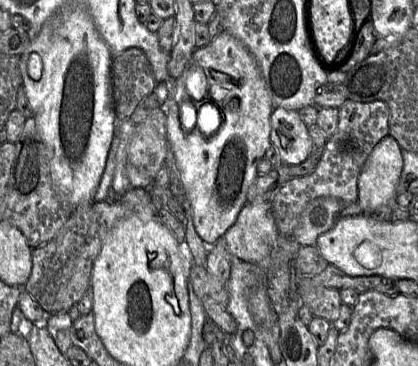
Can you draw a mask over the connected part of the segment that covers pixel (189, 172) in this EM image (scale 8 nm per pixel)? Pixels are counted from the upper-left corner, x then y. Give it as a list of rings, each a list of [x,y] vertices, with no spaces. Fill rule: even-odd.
[[[225,30],[206,46],[196,48],[192,57],[192,66],[194,66],[193,69],[187,66],[184,71],[184,73],[187,73],[185,87],[189,95],[189,78],[192,77],[193,82],[195,82],[195,78],[201,78],[201,74],[205,75],[206,70],[215,71],[215,69],[219,69],[224,71],[225,73],[223,74],[226,74],[231,81],[231,83],[222,82],[225,86],[224,89],[229,90],[229,100],[226,101],[224,98],[220,104],[217,103],[222,118],[214,134],[205,136],[197,128],[196,139],[193,139],[193,145],[187,145],[186,138],[182,138],[180,133],[180,127],[183,127],[181,123],[182,111],[179,111],[176,101],[169,97],[168,84],[166,82],[159,84],[153,93],[156,94],[160,107],[166,116],[166,132],[169,148],[173,151],[175,163],[180,174],[180,181],[192,209],[193,225],[198,236],[211,248],[233,227],[242,208],[247,204],[248,190],[258,176],[257,164],[264,158],[266,150],[271,145],[270,119],[275,106],[255,57],[239,39]]]

